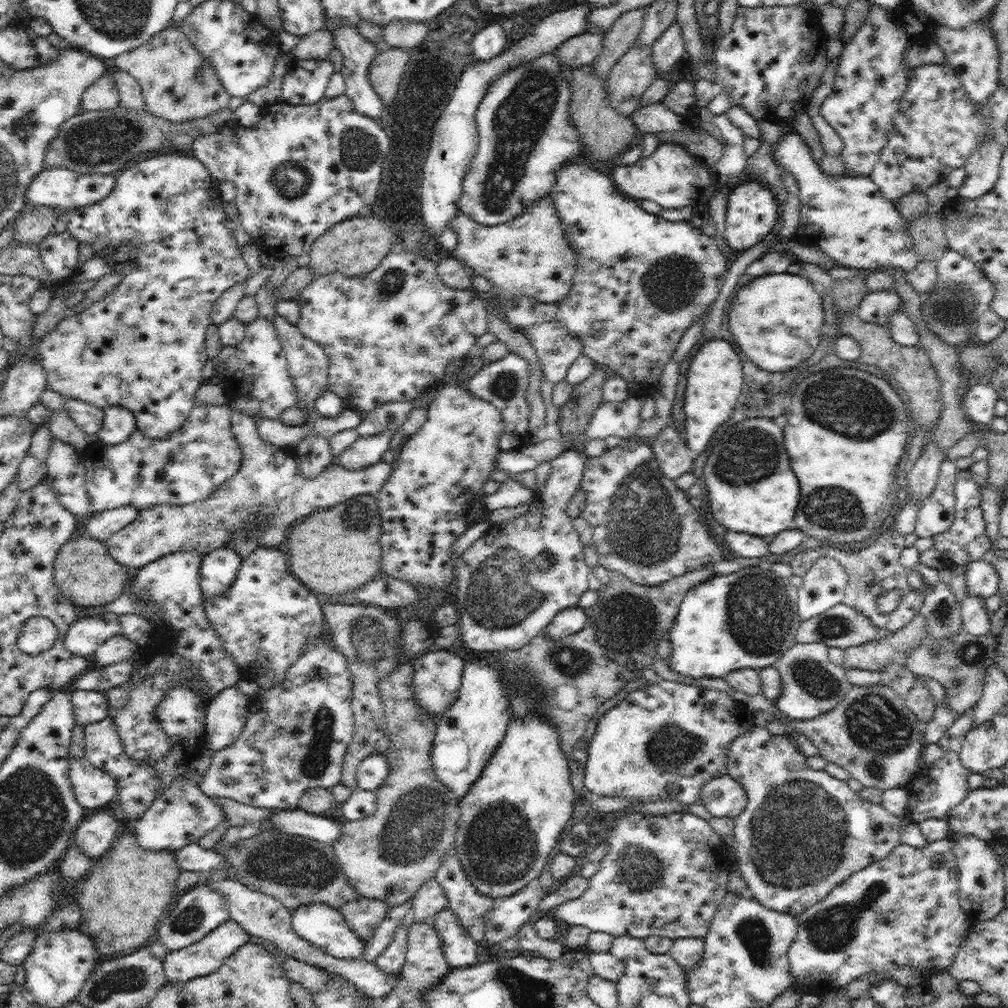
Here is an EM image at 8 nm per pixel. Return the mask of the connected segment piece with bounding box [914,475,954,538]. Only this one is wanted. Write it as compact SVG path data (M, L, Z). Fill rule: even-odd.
M938 475L936 486L930 496L922 500L914 533L918 538L936 536L947 531L952 524L950 516L946 516L946 504L940 504L940 475Z

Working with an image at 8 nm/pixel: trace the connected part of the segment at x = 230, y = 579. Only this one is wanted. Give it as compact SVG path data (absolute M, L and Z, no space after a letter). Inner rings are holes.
M231 545L211 550L200 564L200 588L203 597L223 595L236 580L240 570L240 555Z

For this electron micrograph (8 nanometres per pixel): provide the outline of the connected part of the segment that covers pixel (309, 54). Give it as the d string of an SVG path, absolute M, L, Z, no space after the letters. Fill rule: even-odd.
M316 30L306 36L300 36L299 43L292 48L290 55L300 60L328 60L335 47L335 40L330 31Z

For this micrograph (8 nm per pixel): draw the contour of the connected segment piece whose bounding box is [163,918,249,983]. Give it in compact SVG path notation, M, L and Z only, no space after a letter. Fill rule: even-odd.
M232 919L224 921L220 926L210 931L202 940L181 950L170 951L163 962L166 983L188 981L196 977L206 976L220 968L224 961L242 945L248 942L249 934Z

